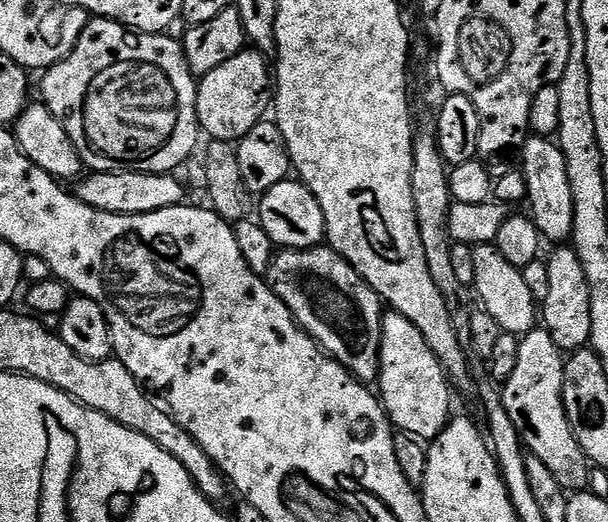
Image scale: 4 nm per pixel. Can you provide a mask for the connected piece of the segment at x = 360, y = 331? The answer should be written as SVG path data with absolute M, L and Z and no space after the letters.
M329 246L279 251L270 264L268 283L271 290L286 303L299 328L307 332L326 355L345 366L355 380L360 380L367 386L377 381L384 301L370 289L368 282L360 278L358 271L341 254Z

